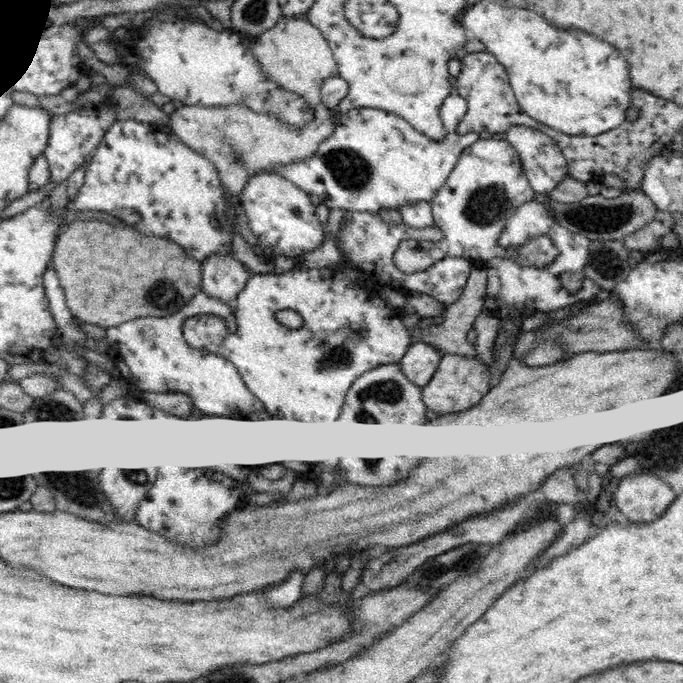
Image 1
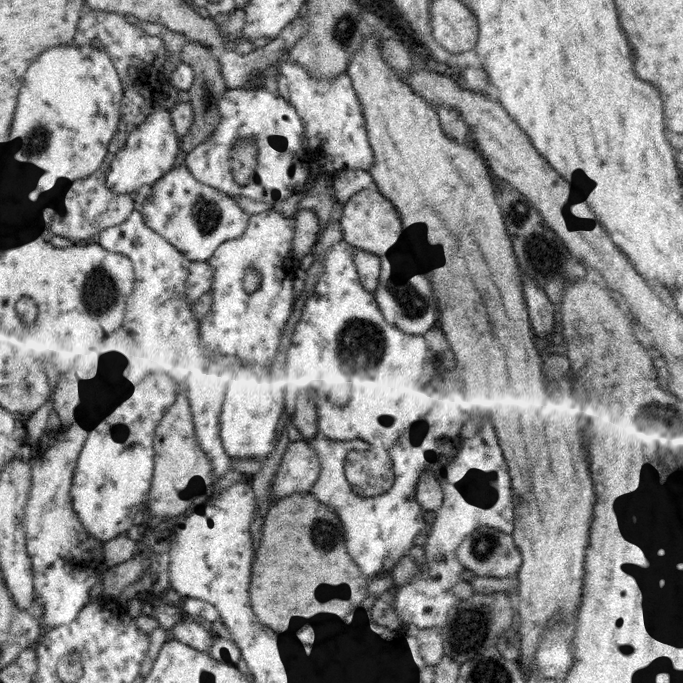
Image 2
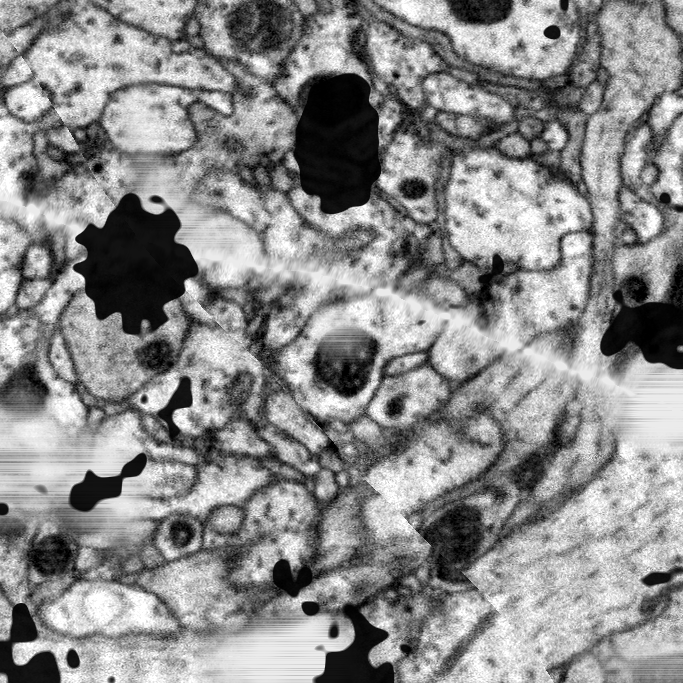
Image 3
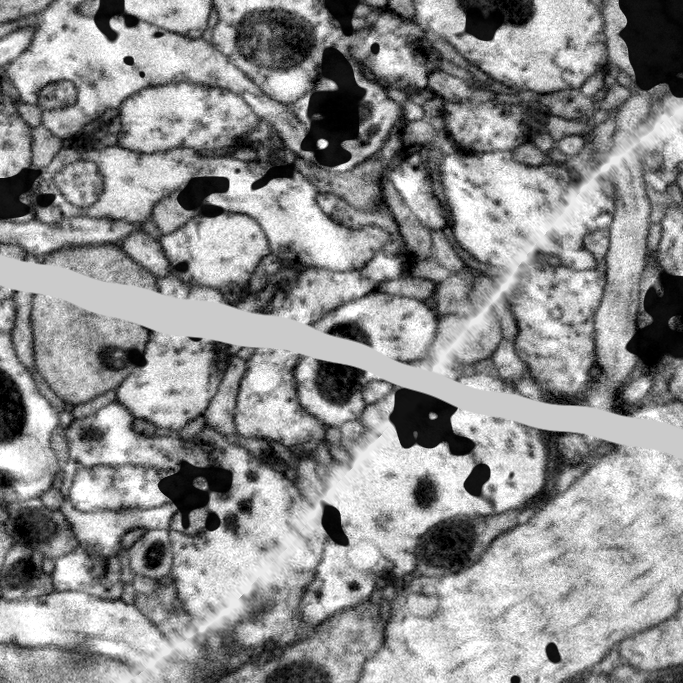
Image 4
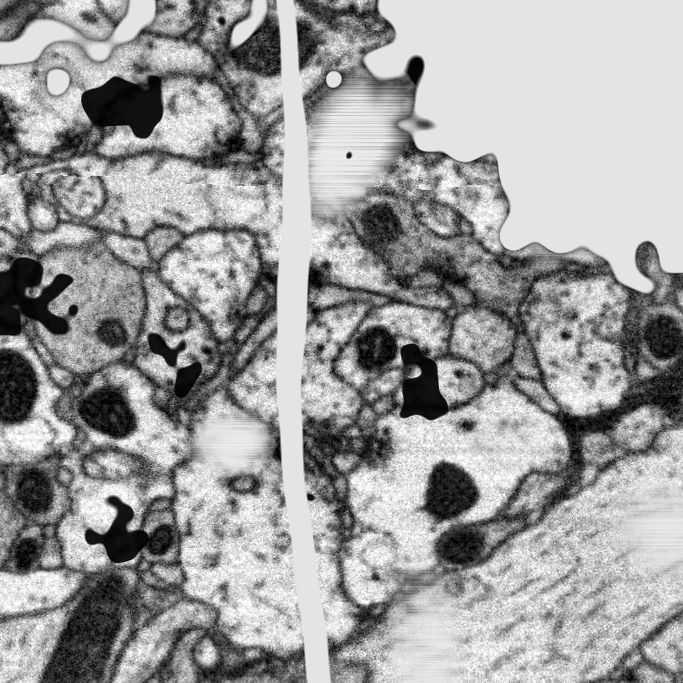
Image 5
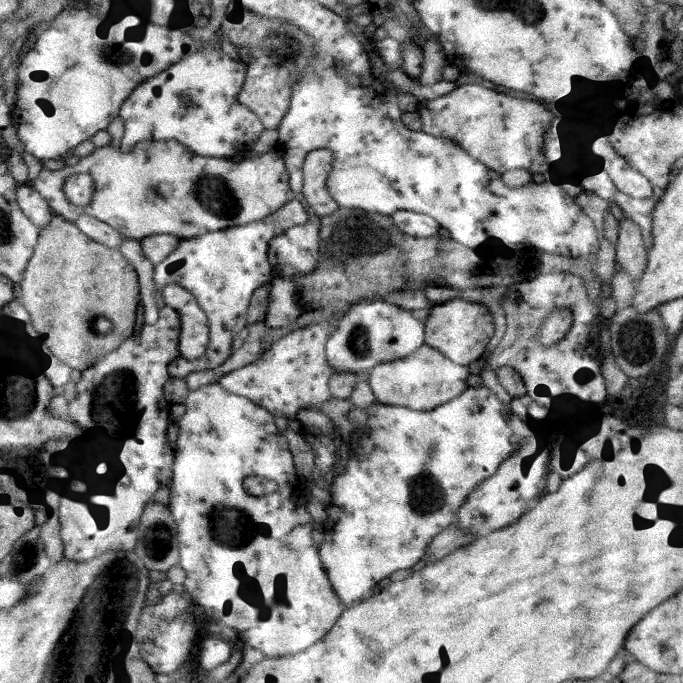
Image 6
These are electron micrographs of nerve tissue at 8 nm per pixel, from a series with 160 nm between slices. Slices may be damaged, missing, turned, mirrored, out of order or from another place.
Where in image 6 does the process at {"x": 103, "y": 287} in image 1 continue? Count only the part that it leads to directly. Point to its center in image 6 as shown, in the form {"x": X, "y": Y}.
{"x": 83, "y": 298}

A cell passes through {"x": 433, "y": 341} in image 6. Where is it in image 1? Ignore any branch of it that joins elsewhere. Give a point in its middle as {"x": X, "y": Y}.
{"x": 460, "y": 383}

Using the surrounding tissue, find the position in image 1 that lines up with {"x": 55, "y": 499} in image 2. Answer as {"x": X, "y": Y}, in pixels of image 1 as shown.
{"x": 198, "y": 14}

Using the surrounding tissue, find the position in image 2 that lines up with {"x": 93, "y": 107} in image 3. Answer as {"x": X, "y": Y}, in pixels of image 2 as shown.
{"x": 91, "y": 530}

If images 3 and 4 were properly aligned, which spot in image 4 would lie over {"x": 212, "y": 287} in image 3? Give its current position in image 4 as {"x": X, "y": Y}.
{"x": 209, "y": 278}

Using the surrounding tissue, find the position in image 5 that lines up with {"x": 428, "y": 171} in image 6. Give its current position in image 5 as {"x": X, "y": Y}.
{"x": 426, "y": 170}

